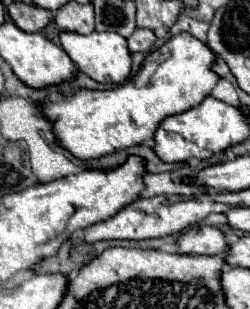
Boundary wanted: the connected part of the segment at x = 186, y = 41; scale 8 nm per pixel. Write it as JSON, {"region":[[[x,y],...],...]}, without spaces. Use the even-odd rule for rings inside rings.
{"region":[[[179,32],[161,48],[153,50],[145,62],[151,62],[165,52],[169,52],[171,58],[157,66],[145,86],[137,86],[135,80],[129,80],[111,90],[77,90],[65,102],[45,104],[43,114],[53,122],[53,132],[61,146],[77,158],[99,158],[113,154],[117,150],[149,142],[161,120],[201,104],[221,80],[221,76],[213,70],[217,64],[217,54],[193,34]]]}

